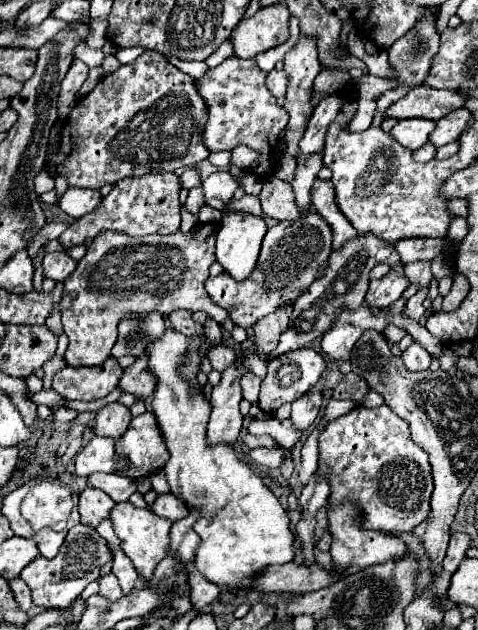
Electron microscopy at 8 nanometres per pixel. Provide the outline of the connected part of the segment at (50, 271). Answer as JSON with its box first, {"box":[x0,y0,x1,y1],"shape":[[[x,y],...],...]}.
{"box":[43,252,77,282],"shape":[[[51,252],[43,258],[43,278],[51,278],[53,282],[63,282],[75,270],[77,262],[67,256],[67,252]]]}

